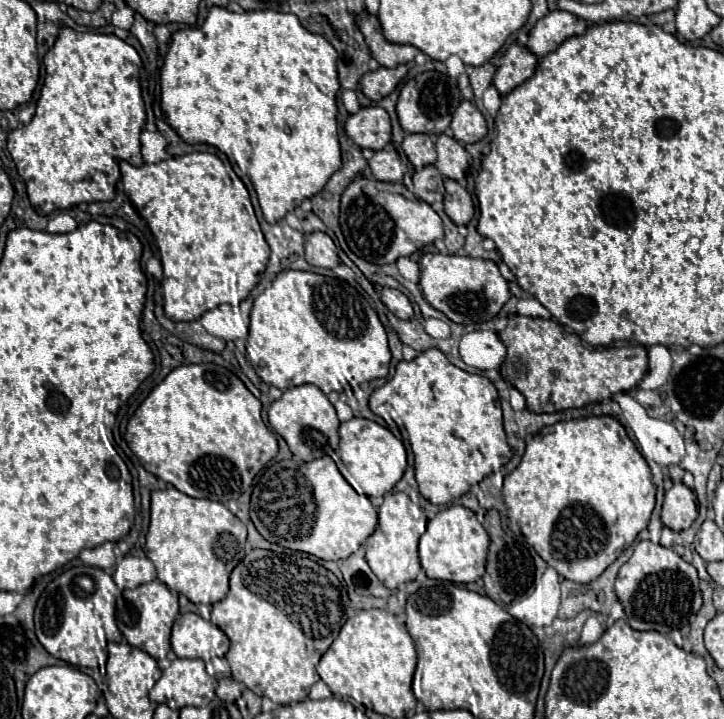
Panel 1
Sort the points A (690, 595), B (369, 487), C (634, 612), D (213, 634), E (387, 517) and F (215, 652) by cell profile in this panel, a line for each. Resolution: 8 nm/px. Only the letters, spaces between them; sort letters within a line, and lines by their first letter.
A C
B
D F
E

